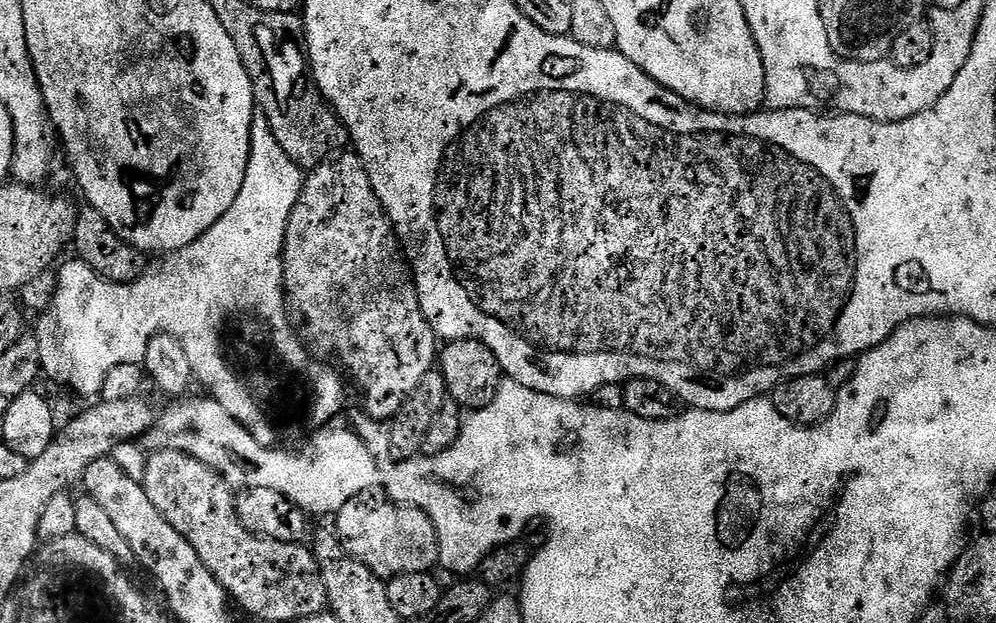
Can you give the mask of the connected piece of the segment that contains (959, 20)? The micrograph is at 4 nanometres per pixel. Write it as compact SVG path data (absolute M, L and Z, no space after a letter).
M963 3L954 9L937 6L929 11L928 22L935 36L932 55L914 68L898 67L895 61L887 59L866 63L866 68L860 68L858 72L856 84L850 84L850 114L900 123L935 109L968 60L979 28L980 15Z

